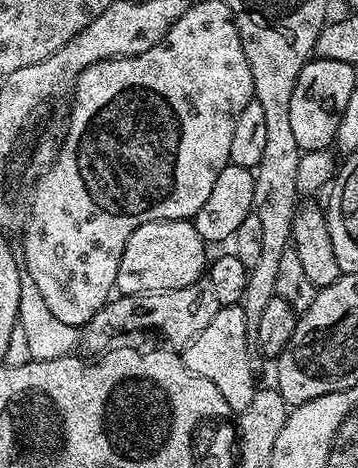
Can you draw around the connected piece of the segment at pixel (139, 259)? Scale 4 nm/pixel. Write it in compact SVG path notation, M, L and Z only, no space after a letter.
M192 220L143 223L143 227L136 229L131 239L127 239L127 247L123 247L116 292L121 295L158 293L200 281L207 269L205 249L207 242L201 238Z

